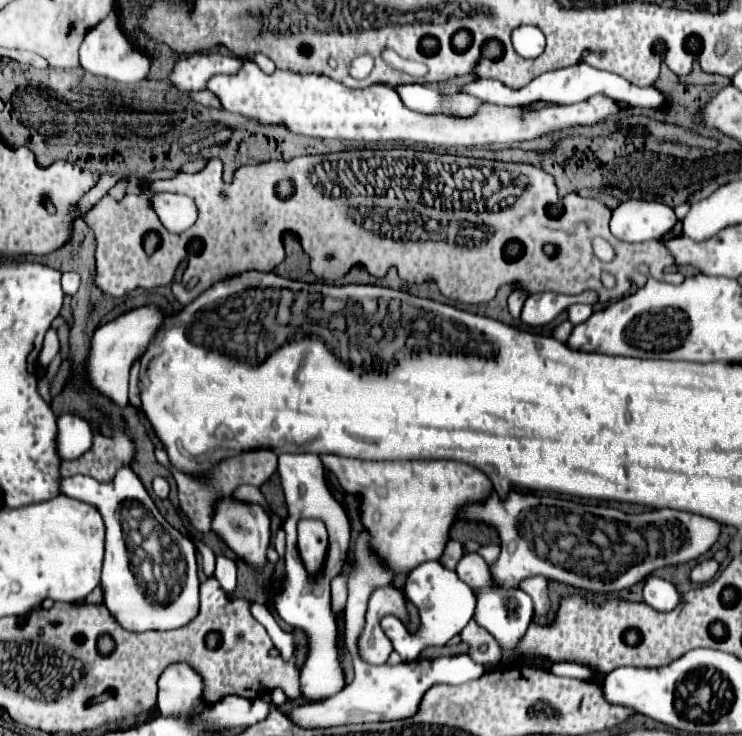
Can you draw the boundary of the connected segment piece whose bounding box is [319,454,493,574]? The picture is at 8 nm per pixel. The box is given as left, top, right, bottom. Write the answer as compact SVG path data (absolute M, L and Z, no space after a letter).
M325 454L319 458L347 494L357 494L361 498L359 512L361 524L369 532L369 548L387 568L391 568L393 574L411 572L427 560L441 558L451 524L459 516L461 508L469 504L481 504L489 498L489 494L493 494L493 484L489 482L489 478L481 474L481 470L473 470L473 466L465 466L463 462L365 462L357 458L343 458L337 454Z

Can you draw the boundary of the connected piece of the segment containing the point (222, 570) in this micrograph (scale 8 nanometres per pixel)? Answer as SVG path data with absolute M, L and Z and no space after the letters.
M221 556L217 558L217 568L215 568L215 578L219 580L221 588L227 592L227 594L233 594L235 592L235 586L237 586L237 568L235 568L235 562Z

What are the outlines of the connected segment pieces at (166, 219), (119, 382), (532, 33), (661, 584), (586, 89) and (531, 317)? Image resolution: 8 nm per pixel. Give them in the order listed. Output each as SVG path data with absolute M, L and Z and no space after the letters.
M155 192L149 198L149 206L155 210L159 220L169 232L185 232L197 220L195 202L181 194Z
M155 304L133 308L115 320L103 324L97 328L89 356L87 356L87 378L93 388L97 388L101 394L111 398L117 406L127 404L127 388L129 388L129 370L137 358L141 358L149 346L149 342L155 338L157 330L163 322L163 310Z
M519 26L517 30L513 30L511 34L513 47L517 53L525 53L525 46L529 46L530 52L537 50L537 55L540 55L546 45L544 34L541 34L537 28L533 26Z
M649 576L643 586L643 600L655 610L665 612L665 610L673 610L681 602L681 594L671 582L659 576Z
M575 64L569 68L561 68L561 70L553 70L553 72L545 72L541 76L537 76L535 80L531 80L527 86L515 90L509 88L505 84L501 84L499 80L475 80L471 84L467 84L463 88L463 92L473 94L477 98L483 98L485 102L491 104L505 104L505 106L527 106L533 102L549 102L549 104L573 104L573 102L581 102L593 94L605 94L609 98L617 98L617 102L625 102L629 106L639 106L639 108L661 108L665 104L665 96L649 86L649 88L641 88L641 86L633 86L631 82L627 82L625 78L611 74L611 72L601 72L597 68L591 68L587 64Z
M539 292L525 300L521 320L527 326L545 326L549 324L559 312L563 312L567 306L575 304L575 296L555 294L555 292Z

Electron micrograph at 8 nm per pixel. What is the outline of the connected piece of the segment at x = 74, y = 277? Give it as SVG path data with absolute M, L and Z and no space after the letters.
M65 272L62 274L61 285L65 294L73 296L79 290L79 284L81 284L81 276L77 272Z

